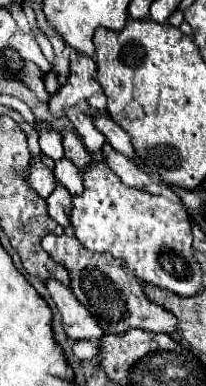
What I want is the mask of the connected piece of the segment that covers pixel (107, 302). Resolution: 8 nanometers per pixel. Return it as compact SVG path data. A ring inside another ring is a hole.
M48 234L42 240L44 250L58 262L62 264L68 274L70 274L70 288L74 292L74 296L88 308L88 312L98 320L100 328L104 330L104 334L118 334L122 336L124 332L132 330L132 328L142 328L148 332L162 332L162 334L174 334L176 332L176 316L172 312L168 312L166 308L150 302L144 294L144 284L142 280L138 280L136 276L130 276L130 272L126 272L126 268L122 268L122 264L118 264L118 260L114 260L114 256L106 256L98 254L98 252L90 252L86 248L82 248L82 244L78 244L78 240L74 236L54 236Z

